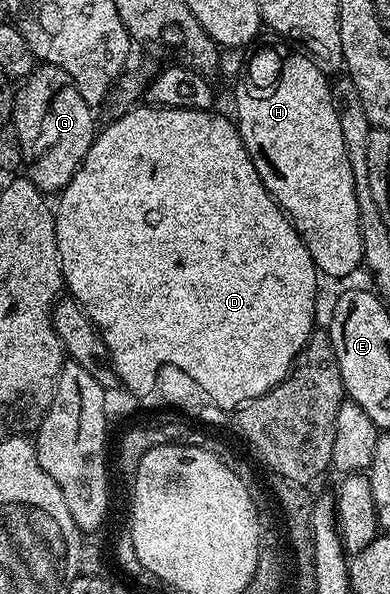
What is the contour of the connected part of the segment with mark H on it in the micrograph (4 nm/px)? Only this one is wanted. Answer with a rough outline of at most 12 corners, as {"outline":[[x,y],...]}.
{"outline":[[287,42],[236,83],[236,129],[317,272],[361,270],[332,83]]}

